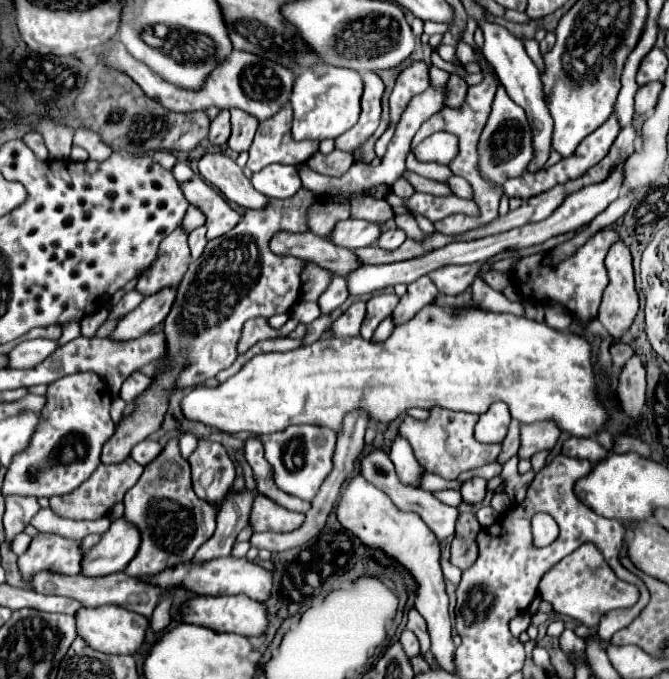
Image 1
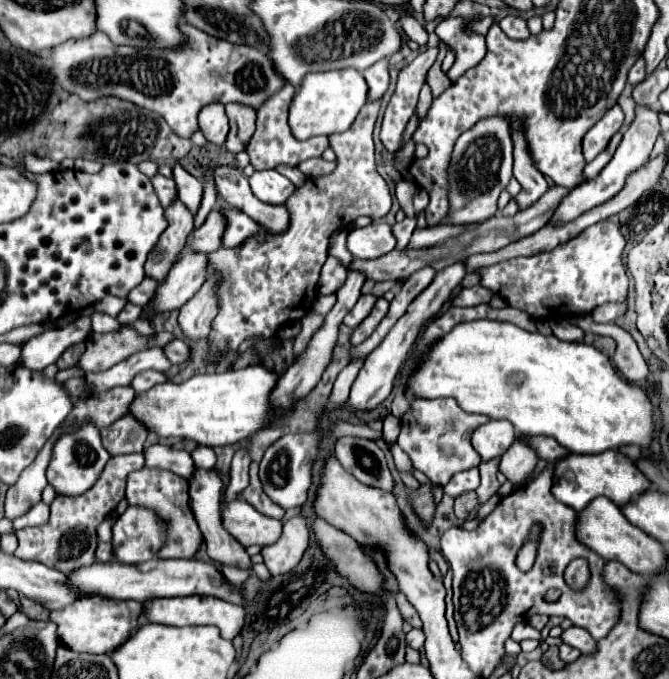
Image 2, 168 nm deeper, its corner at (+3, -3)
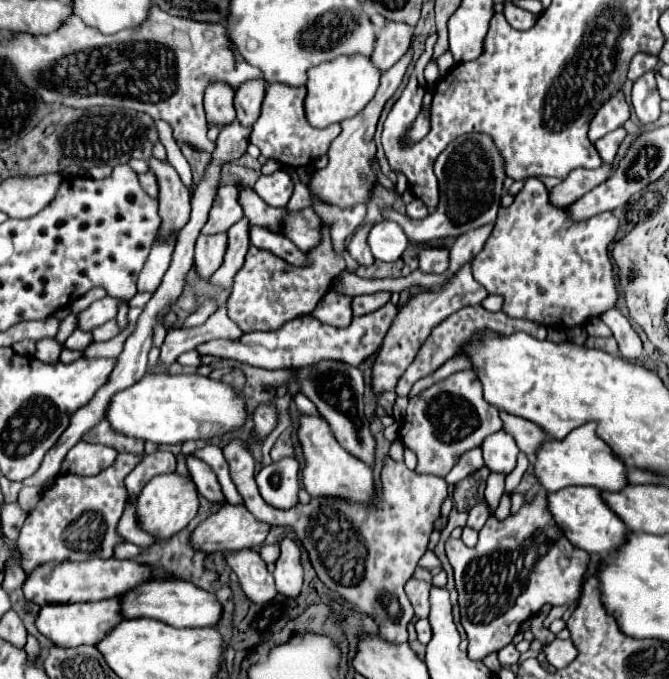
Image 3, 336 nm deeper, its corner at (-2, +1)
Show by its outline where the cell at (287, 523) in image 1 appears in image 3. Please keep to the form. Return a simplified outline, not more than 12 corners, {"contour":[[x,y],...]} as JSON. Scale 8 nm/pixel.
{"contour":[[225,503],[191,535],[195,547],[237,551],[271,531],[243,505]]}

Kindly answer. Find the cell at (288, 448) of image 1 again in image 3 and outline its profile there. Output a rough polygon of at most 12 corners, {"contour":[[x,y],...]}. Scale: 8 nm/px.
{"contour":[[283,457],[255,477],[261,497],[277,507],[299,503],[299,463]]}

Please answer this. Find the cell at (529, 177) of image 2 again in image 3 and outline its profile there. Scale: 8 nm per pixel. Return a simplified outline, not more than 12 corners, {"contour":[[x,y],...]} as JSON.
{"contour":[[525,179],[473,259],[503,311],[583,325],[619,299],[619,219]]}

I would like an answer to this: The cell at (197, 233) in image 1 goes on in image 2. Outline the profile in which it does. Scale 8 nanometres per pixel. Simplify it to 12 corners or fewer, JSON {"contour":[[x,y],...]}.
{"contour":[[214,209],[192,235],[192,251],[222,247],[224,215]]}

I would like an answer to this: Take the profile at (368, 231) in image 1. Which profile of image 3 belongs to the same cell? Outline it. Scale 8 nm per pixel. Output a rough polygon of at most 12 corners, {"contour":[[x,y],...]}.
{"contour":[[395,221],[377,223],[367,245],[375,259],[395,261],[409,241]]}

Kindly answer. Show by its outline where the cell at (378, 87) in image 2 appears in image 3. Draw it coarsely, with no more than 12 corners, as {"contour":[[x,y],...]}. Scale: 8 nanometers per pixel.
{"contour":[[387,23],[371,57],[381,73],[409,49],[413,27]]}

